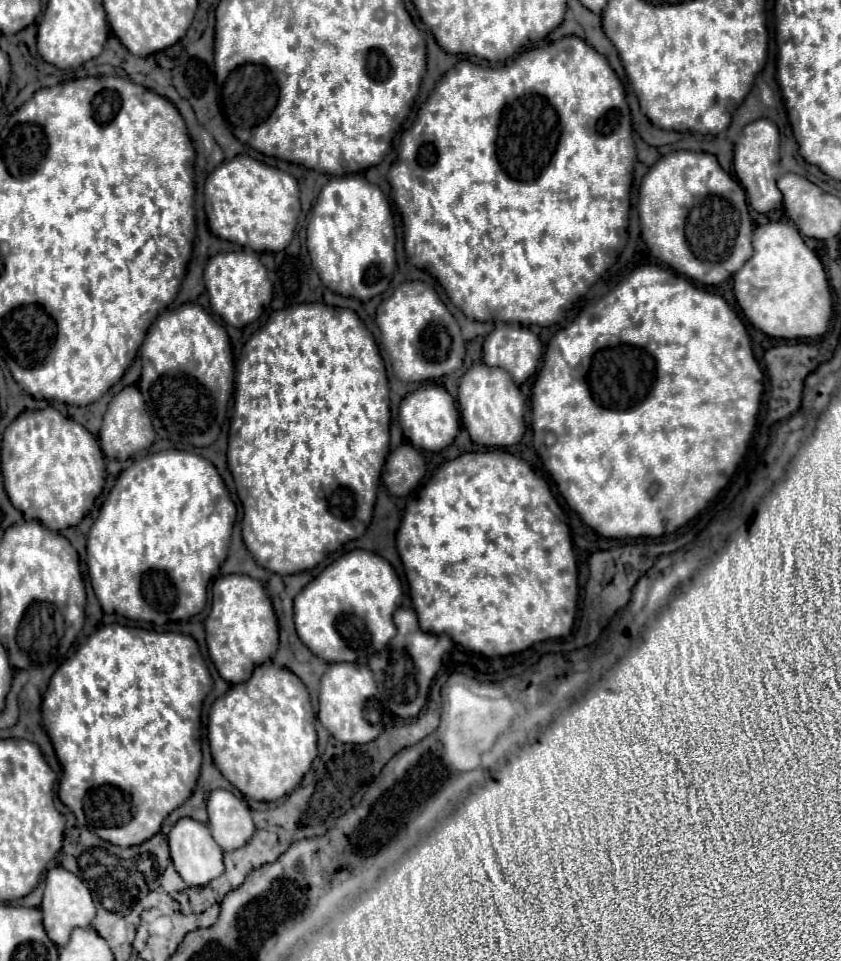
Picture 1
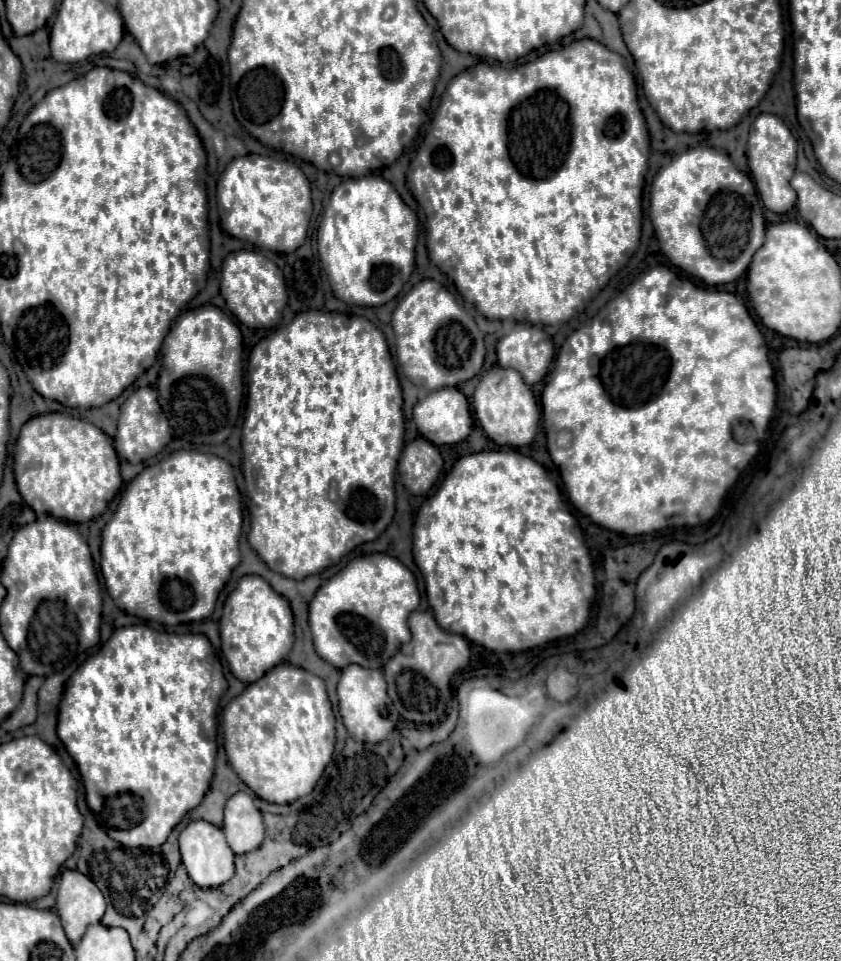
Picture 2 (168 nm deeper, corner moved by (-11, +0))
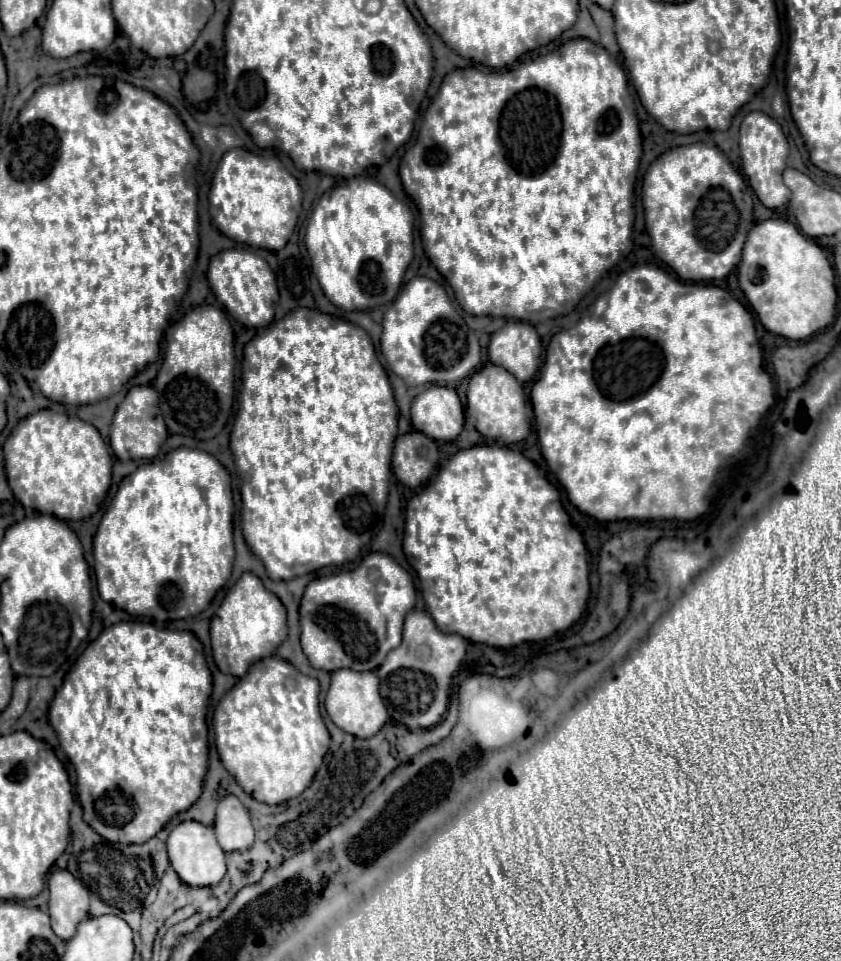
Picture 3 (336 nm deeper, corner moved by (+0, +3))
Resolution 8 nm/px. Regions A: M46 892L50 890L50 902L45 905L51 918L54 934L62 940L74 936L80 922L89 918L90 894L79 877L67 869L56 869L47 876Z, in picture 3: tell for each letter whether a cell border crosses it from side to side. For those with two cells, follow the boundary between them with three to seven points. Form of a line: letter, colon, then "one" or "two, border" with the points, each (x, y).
A: one

